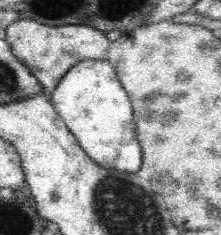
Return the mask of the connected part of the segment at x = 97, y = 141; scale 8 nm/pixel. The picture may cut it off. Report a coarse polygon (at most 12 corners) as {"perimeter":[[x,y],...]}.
{"perimeter":[[83,59],[50,94],[92,161],[140,171],[132,102]]}

